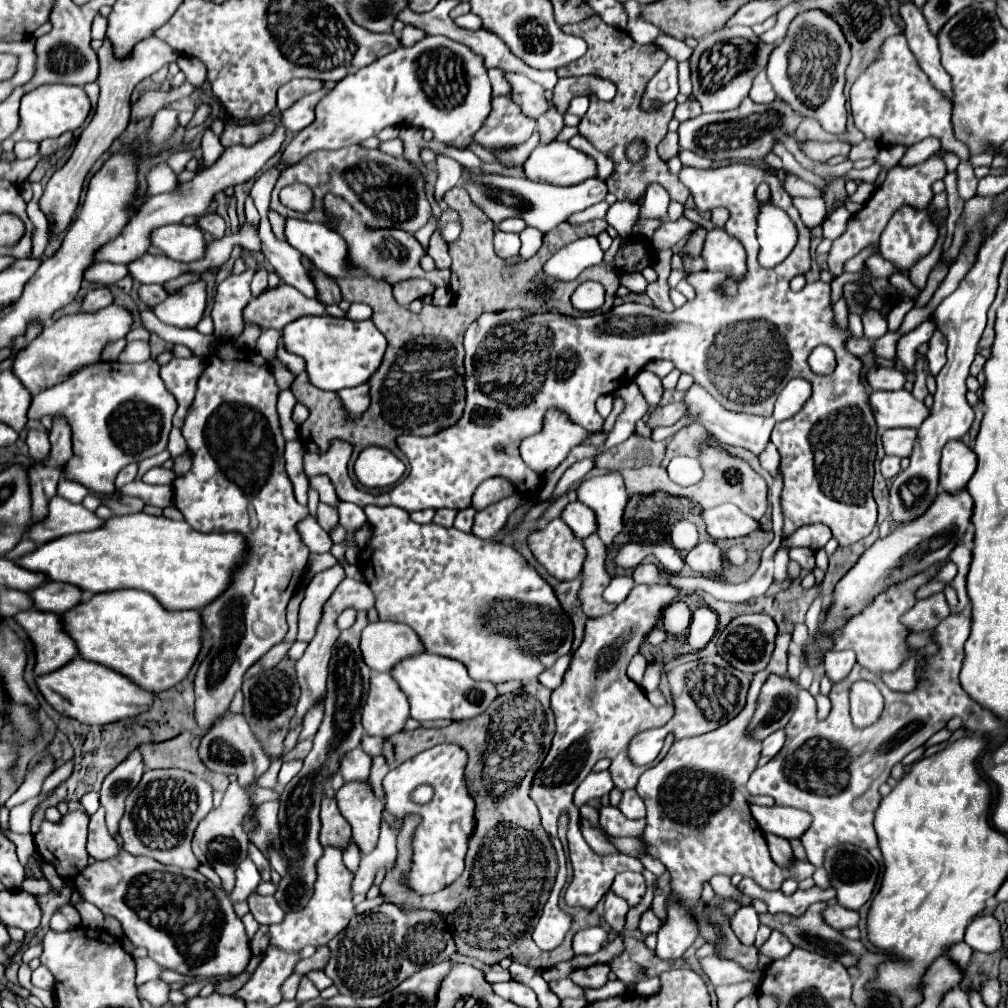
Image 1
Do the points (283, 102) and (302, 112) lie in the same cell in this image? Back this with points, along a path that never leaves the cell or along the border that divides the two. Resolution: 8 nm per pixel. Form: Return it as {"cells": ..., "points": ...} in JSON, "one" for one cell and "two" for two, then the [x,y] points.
{"cells":"two","points":[[278,112],[287,111],[287,108],[290,108],[297,100],[307,96],[307,94],[318,92],[323,87]]}

